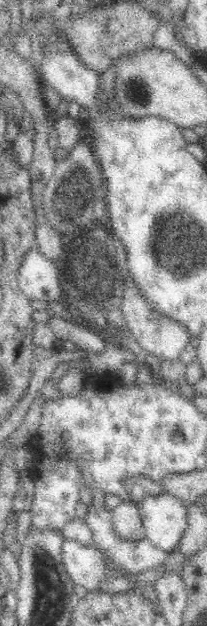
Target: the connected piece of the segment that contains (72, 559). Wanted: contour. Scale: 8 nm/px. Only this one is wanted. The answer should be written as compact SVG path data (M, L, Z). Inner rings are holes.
M63 540L61 560L74 586L96 591L102 580L108 580L101 554L94 545L83 546L74 540Z

